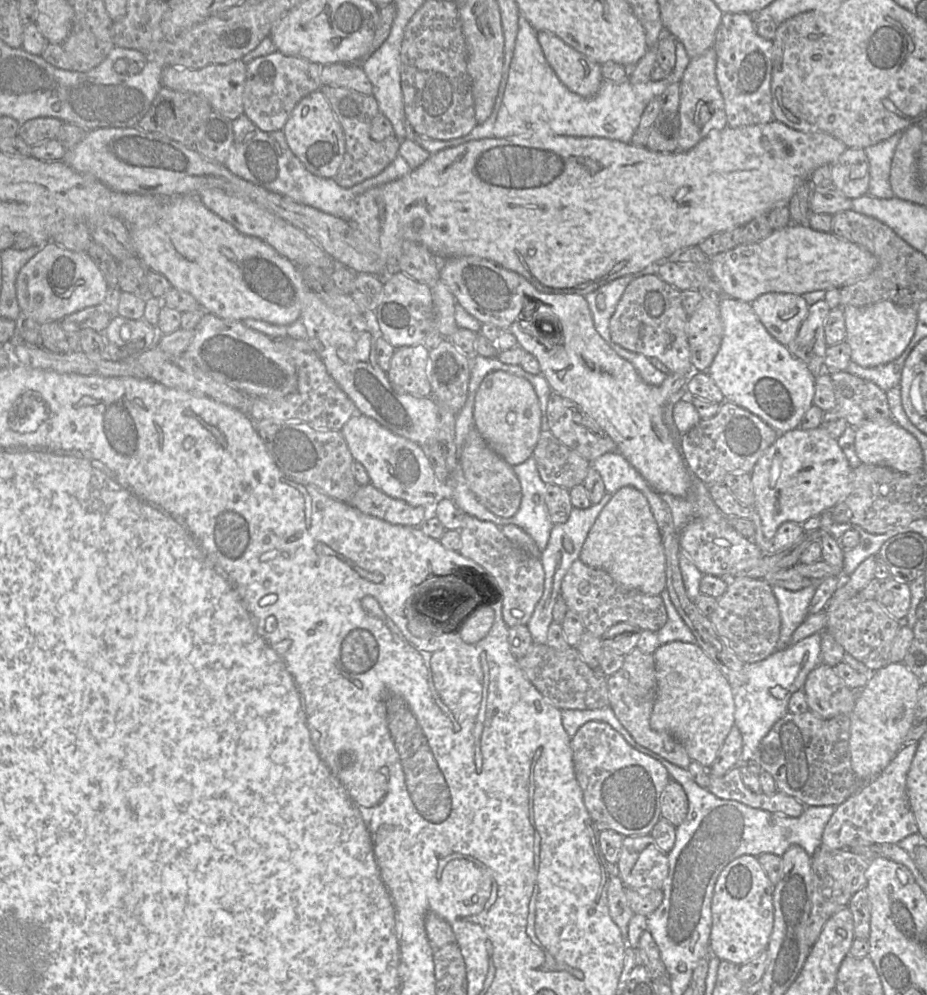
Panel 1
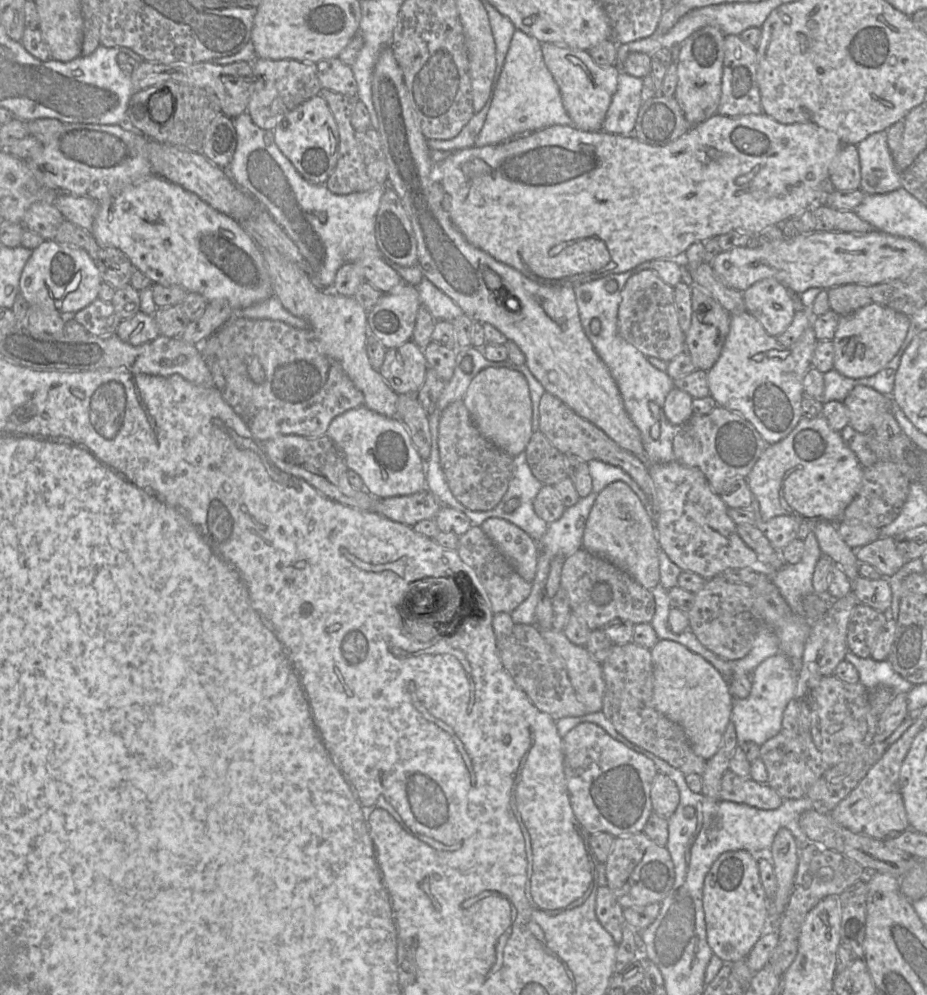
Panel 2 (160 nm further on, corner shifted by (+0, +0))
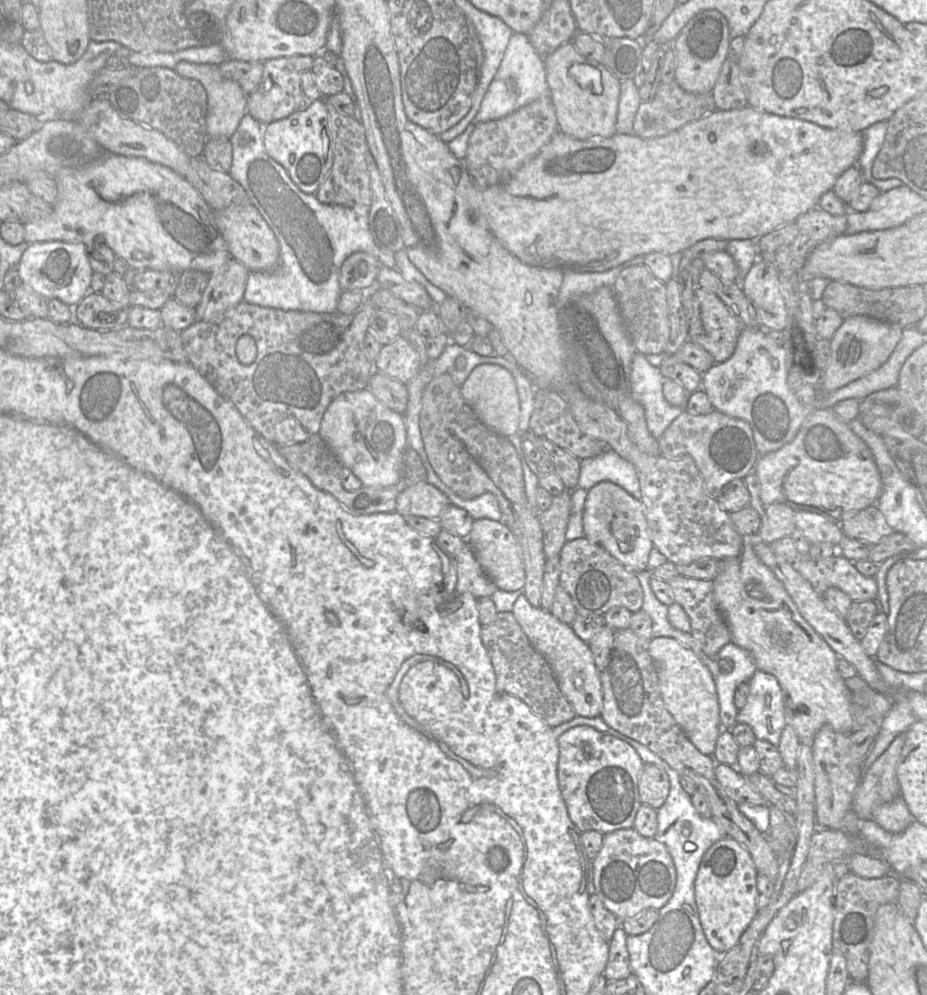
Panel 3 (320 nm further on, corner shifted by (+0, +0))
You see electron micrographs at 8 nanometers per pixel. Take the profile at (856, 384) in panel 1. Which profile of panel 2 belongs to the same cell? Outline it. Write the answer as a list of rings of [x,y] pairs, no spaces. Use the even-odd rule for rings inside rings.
[[[856,385],[843,400],[849,418],[848,424],[860,433],[871,432],[873,420],[883,412],[892,411],[891,396],[880,394],[871,387]]]

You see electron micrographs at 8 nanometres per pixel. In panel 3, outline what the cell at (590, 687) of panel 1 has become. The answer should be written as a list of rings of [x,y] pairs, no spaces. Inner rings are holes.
[[[498,612],[496,619],[482,626],[481,639],[496,676],[496,689],[521,699],[551,728],[572,720],[576,713],[560,690],[551,667],[537,652],[512,612]]]

